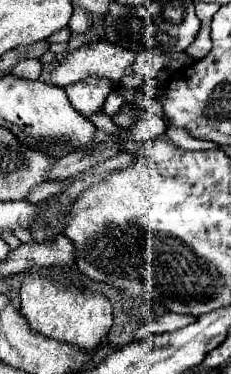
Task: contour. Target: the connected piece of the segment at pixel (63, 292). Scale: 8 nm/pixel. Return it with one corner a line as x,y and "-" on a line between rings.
28,276
20,288
20,314
28,320
34,332
76,346
82,352
92,352
108,340
112,326
112,304
100,292
82,290
70,284
54,284
50,278

